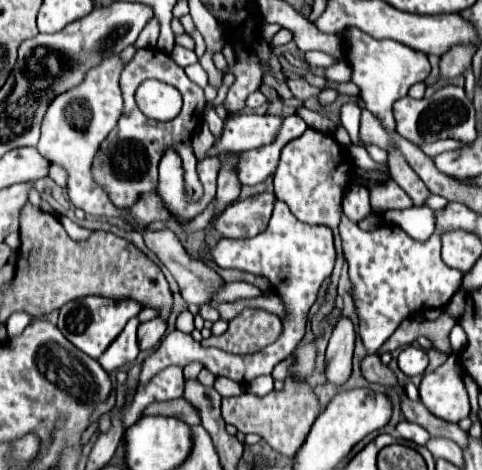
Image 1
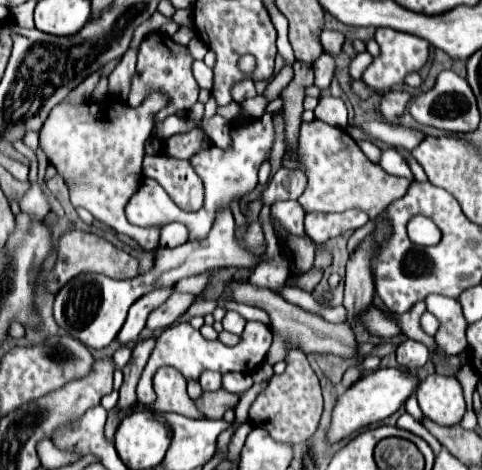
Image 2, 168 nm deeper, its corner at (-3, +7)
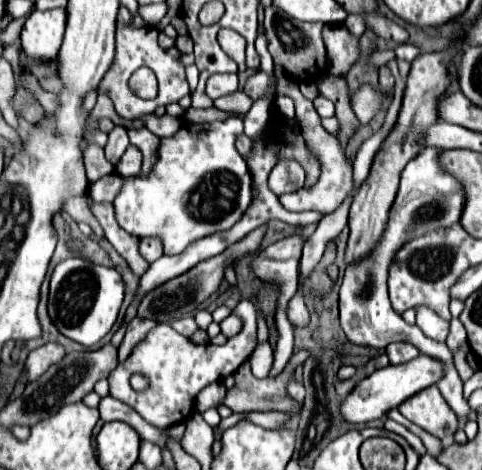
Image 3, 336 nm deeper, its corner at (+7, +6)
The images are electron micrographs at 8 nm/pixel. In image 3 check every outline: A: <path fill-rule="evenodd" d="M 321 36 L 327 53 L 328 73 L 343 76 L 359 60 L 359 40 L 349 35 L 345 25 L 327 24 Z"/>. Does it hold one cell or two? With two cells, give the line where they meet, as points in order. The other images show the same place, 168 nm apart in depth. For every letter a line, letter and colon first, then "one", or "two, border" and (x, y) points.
A: one

